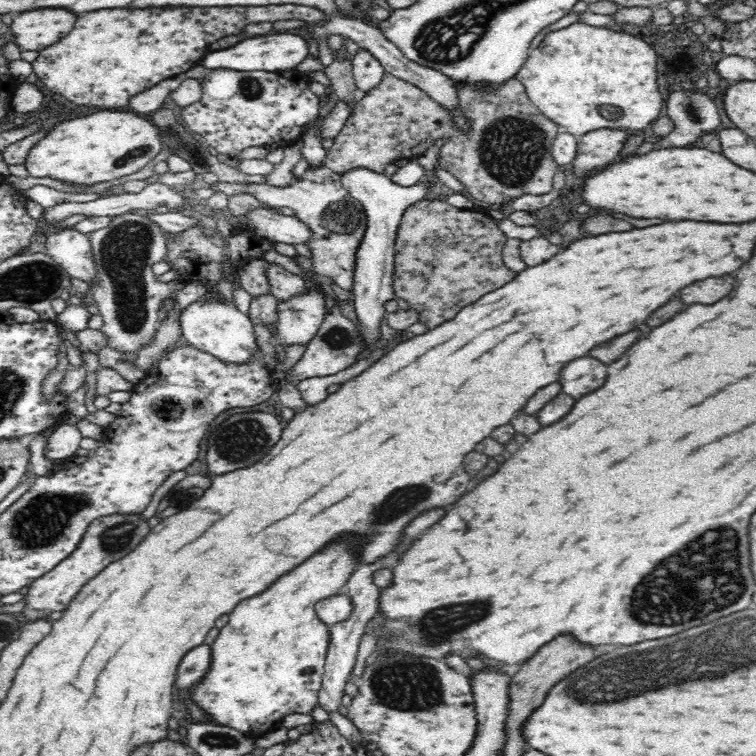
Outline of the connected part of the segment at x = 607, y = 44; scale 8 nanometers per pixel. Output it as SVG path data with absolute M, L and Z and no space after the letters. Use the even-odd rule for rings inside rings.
M584 22L552 31L538 40L516 77L525 86L531 104L575 137L603 128L642 130L658 119L664 106L664 98L656 84L656 52L650 45L630 34Z

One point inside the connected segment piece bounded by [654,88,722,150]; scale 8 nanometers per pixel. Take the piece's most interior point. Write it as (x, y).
(693, 112)

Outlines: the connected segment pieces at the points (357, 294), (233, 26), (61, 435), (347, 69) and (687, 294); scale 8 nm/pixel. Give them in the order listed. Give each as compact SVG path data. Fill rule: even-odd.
M357 168L340 175L342 175L341 182L344 188L352 195L353 199L360 202L367 218L366 230L355 256L352 286L359 329L367 342L368 349L365 350L365 354L375 348L375 343L381 337L379 325L387 314L384 310L386 300L392 300L395 297L392 286L395 240L404 210L410 204L424 200L437 180L431 173L412 186L400 186L392 182L389 176L372 172L366 168Z
M294 4L272 8L184 8L184 16L182 10L138 10L132 16L130 10L110 8L90 12L88 16L80 14L74 30L52 48L40 51L31 63L34 74L50 92L62 94L74 104L108 111L130 110L128 102L134 94L194 68L206 56L206 48L212 42L228 34L238 34L248 24L292 18L318 22L324 14L316 8Z
M64 423L50 434L48 443L45 444L43 449L44 457L58 461L74 458L82 438L83 436L75 426Z
M346 55L342 60L335 59L323 67L324 74L330 79L330 90L336 93L339 100L347 100L356 104L358 90L355 85L352 56ZM351 57L351 59L348 59Z
M720 276L720 278L706 278L700 282L694 282L690 286L686 286L680 296L686 304L714 304L716 300L724 298L734 286L734 278L728 276Z

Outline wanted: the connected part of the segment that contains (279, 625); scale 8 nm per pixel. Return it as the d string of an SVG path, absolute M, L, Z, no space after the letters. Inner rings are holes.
M340 540L340 544L330 544L324 552L308 558L308 562L300 564L290 576L280 578L268 592L260 596L252 596L252 600L244 600L230 614L228 624L220 630L220 636L212 644L212 664L208 672L192 684L188 697L200 711L204 711L206 722L232 728L253 737L264 736L269 731L280 728L282 719L288 714L310 714L318 704L318 695L325 669L325 656L330 640L329 626L316 617L314 604L328 596L343 592L349 574L357 567L356 559L348 546L354 540Z

